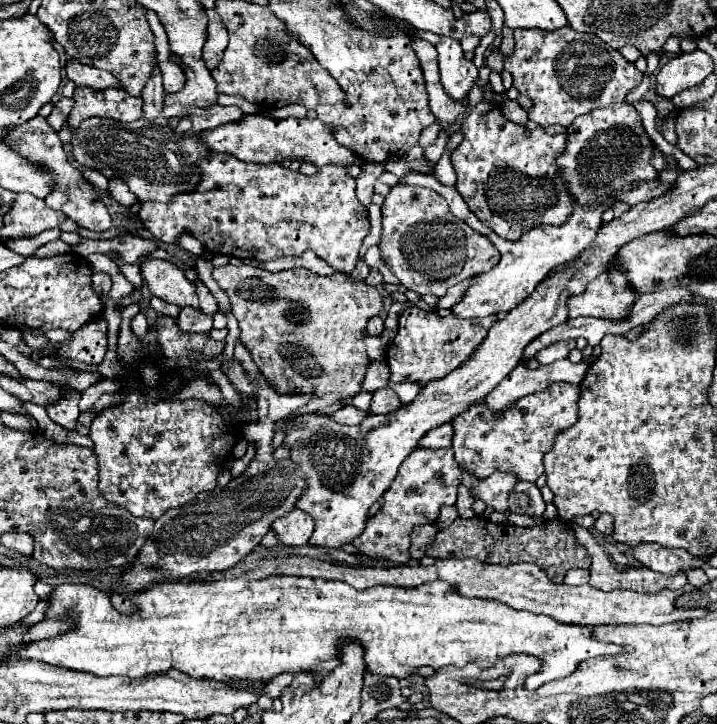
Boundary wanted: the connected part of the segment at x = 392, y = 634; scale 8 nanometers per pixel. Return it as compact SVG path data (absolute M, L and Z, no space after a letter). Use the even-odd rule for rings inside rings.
M271 575L267 579L255 581L255 579L221 579L221 581L175 581L175 583L159 583L153 585L151 589L143 591L143 593L135 593L131 599L137 601L137 611L133 615L121 615L119 611L115 611L111 607L109 601L109 593L103 589L95 589L91 585L59 585L53 589L53 593L49 595L51 599L51 609L47 613L47 617L57 617L57 619L65 619L65 617L73 617L77 621L75 631L67 631L59 637L53 639L45 639L45 641L35 641L29 643L27 647L23 647L15 657L19 659L37 659L49 665L57 665L57 667L65 667L65 669L73 669L73 671L87 671L93 675L127 675L127 677L145 677L149 673L167 673L169 669L177 669L181 673L187 673L189 677L195 679L215 679L215 681L237 681L237 683L247 683L247 685L255 685L257 681L261 683L269 683L273 677L277 677L279 673L313 673L315 677L315 685L319 685L321 677L325 673L329 673L331 669L335 669L341 661L341 647L345 643L359 643L365 651L365 667L369 673L377 673L377 675L393 675L397 679L405 679L409 675L415 675L419 667L433 667L433 669L441 669L447 665L455 665L455 667L465 667L467 663L477 663L477 665L495 665L497 659L503 659L507 655L533 655L541 661L541 669L533 675L529 675L525 679L525 689L537 689L541 685L545 685L547 681L559 679L559 677L567 677L571 675L577 665L585 659L591 657L599 657L599 655L613 655L619 653L621 647L613 645L613 643L603 643L597 641L593 637L593 629L591 627L581 627L581 625L573 625L573 623L559 623L555 619L551 619L549 615L535 615L535 613L527 613L527 611L515 611L507 605L501 605L497 601L485 601L485 599L469 599L457 593L455 585L447 585L445 581L433 581L433 583L425 583L413 589L401 589L401 587L385 587L385 585L377 585L365 591L357 591L351 585L343 583L343 581L323 581L323 579L309 579L309 577L295 577L295 575Z

